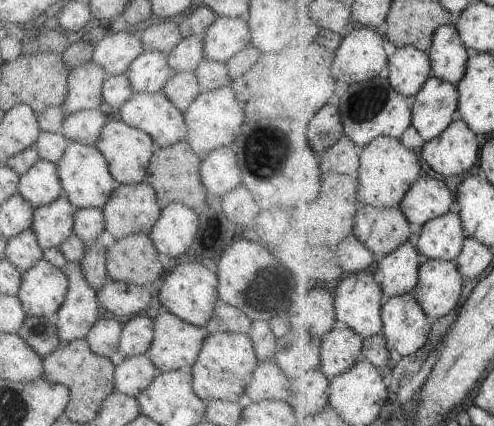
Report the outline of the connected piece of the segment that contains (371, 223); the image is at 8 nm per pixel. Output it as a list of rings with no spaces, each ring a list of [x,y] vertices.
[[[361,204],[355,216],[353,234],[377,257],[390,254],[413,239],[410,221],[399,206]]]

